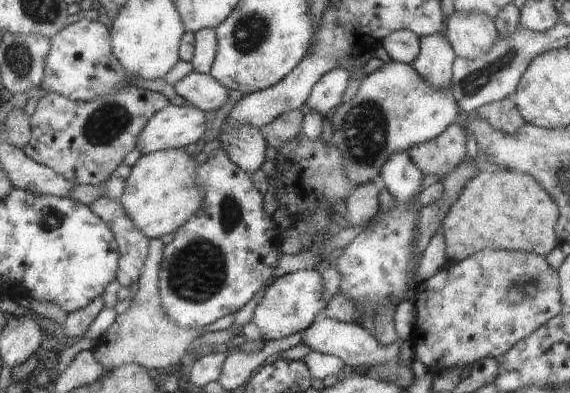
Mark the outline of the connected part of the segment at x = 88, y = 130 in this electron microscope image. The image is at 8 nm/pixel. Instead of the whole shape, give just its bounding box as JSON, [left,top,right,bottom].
[23,86,170,185]

